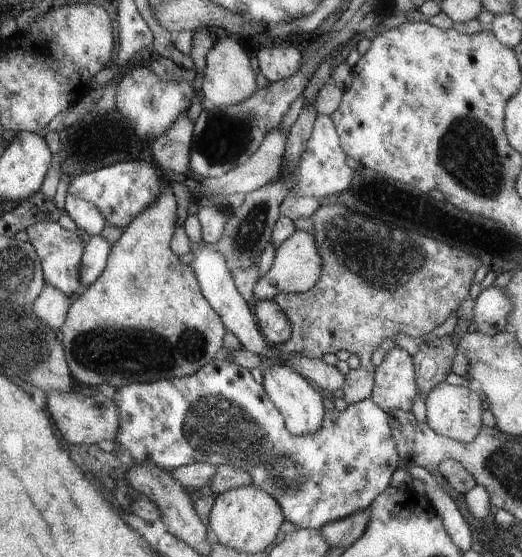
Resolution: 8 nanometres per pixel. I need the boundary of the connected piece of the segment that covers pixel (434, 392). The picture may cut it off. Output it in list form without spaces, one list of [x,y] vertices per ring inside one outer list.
[[[446,381],[440,382],[425,397],[425,405],[427,423],[434,432],[463,443],[472,442],[479,436],[482,426],[482,404],[478,394],[471,389],[450,385]]]

